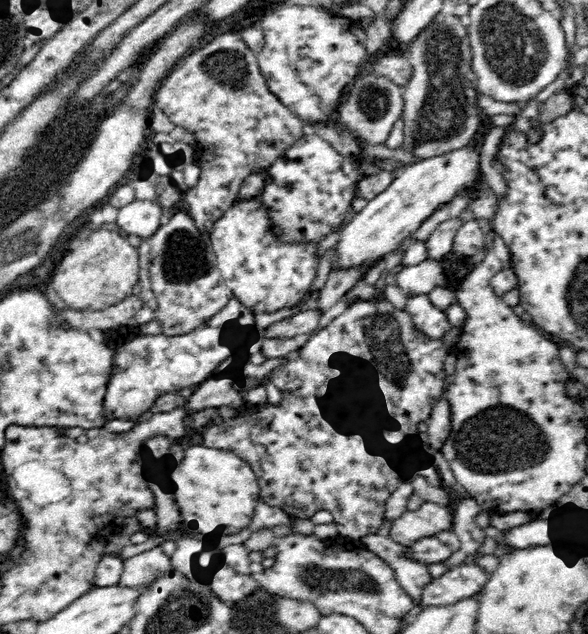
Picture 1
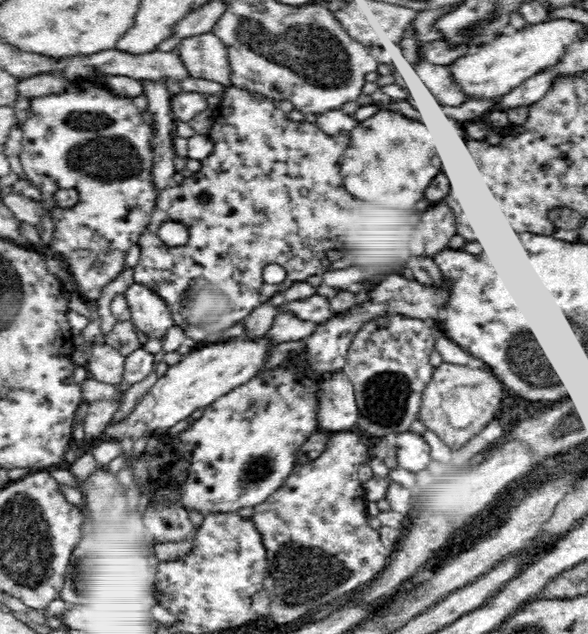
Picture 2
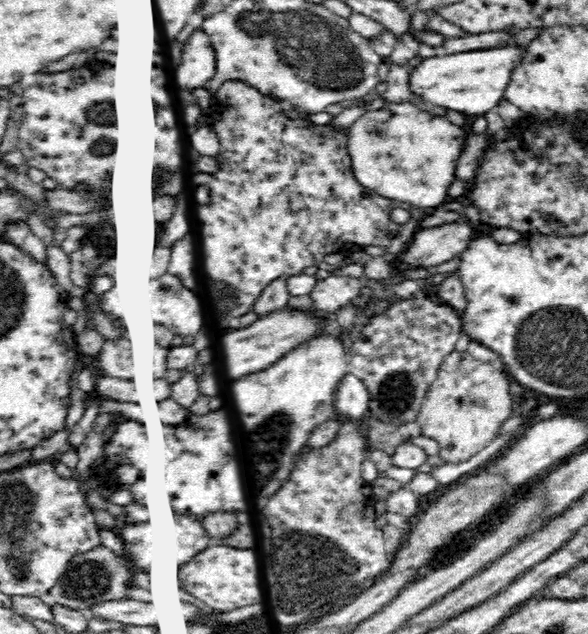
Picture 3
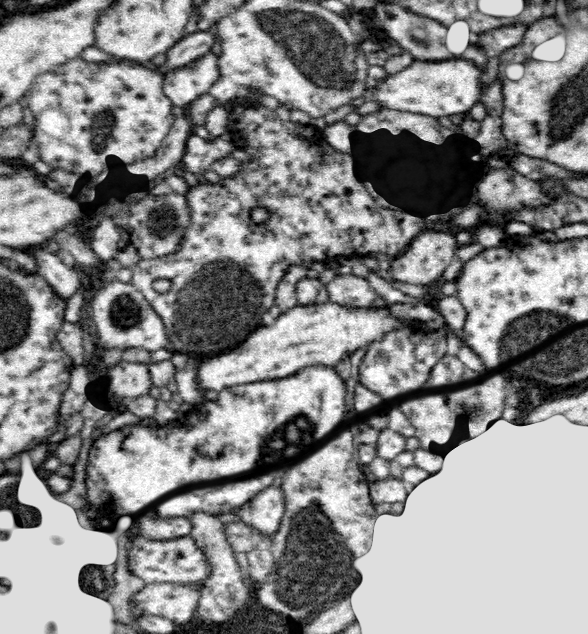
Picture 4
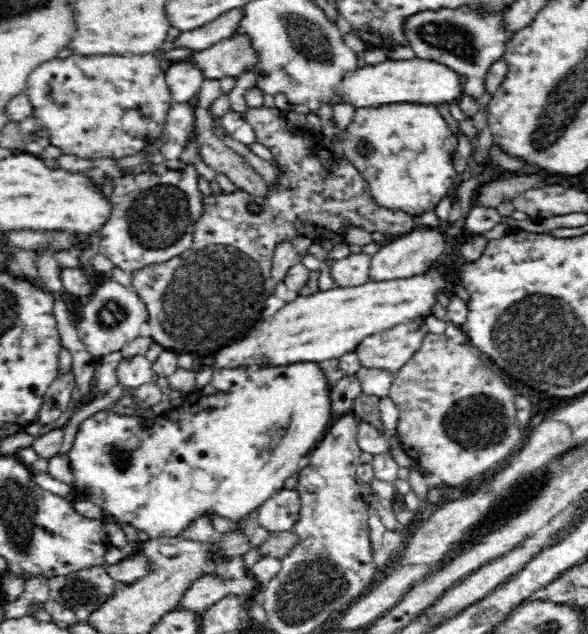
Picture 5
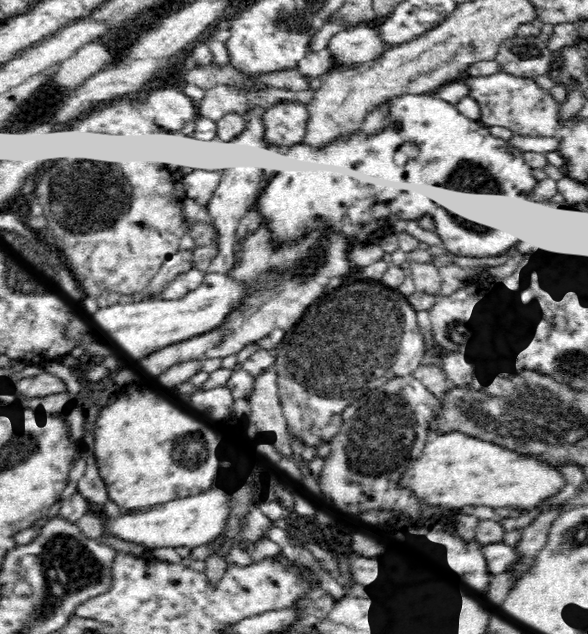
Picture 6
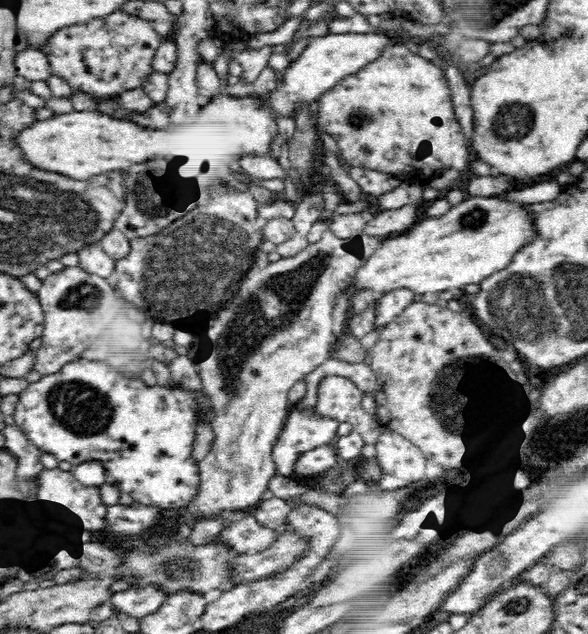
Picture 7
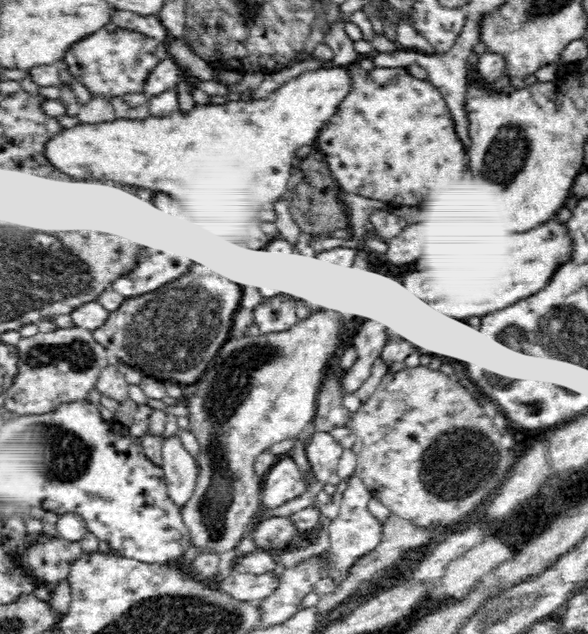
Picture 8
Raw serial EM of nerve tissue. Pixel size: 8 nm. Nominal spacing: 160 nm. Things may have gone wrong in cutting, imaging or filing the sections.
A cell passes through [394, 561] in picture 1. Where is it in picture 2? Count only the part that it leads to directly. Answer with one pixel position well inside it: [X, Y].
[204, 57]

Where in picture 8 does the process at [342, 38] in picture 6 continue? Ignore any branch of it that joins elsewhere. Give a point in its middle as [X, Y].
[242, 585]

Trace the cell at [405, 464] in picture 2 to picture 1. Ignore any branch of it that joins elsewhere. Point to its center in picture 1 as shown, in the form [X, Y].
[142, 217]

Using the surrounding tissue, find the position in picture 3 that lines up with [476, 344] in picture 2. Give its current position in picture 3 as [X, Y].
[499, 337]

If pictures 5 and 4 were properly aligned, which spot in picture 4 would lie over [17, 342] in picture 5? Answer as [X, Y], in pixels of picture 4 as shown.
[20, 352]

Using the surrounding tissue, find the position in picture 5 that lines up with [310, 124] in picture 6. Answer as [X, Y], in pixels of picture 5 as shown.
[271, 496]

